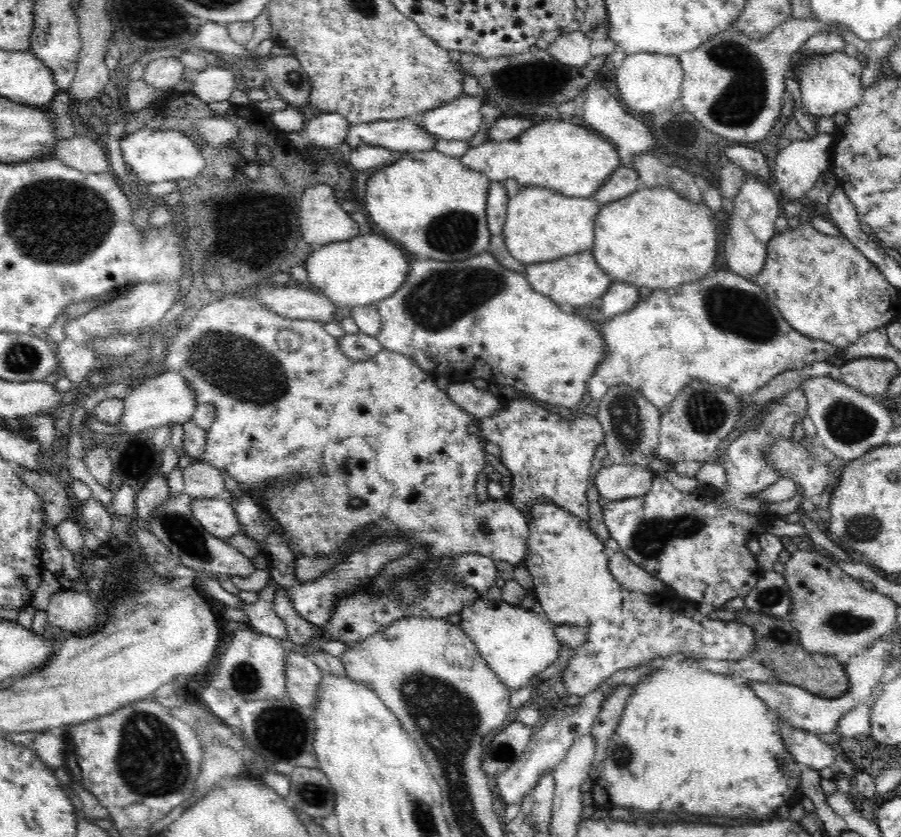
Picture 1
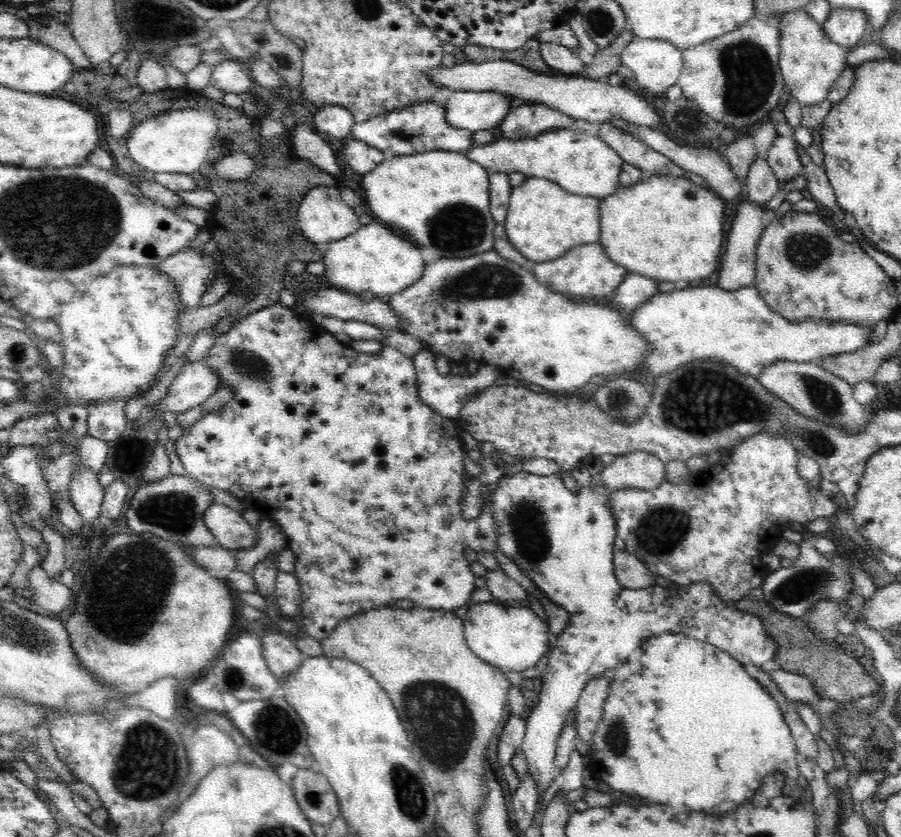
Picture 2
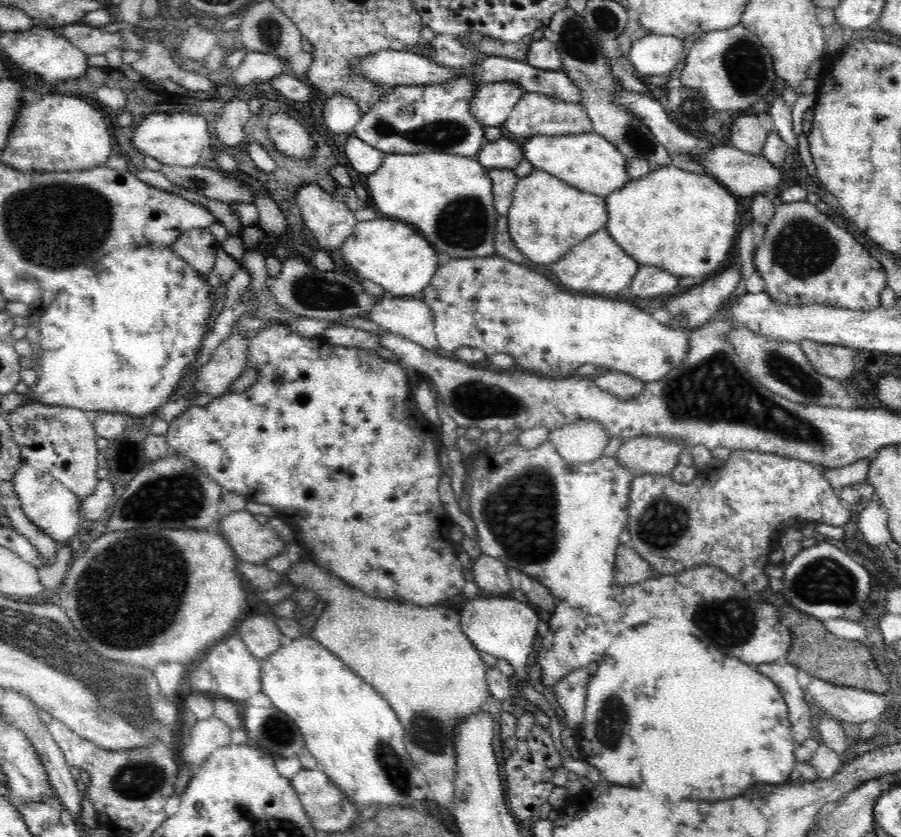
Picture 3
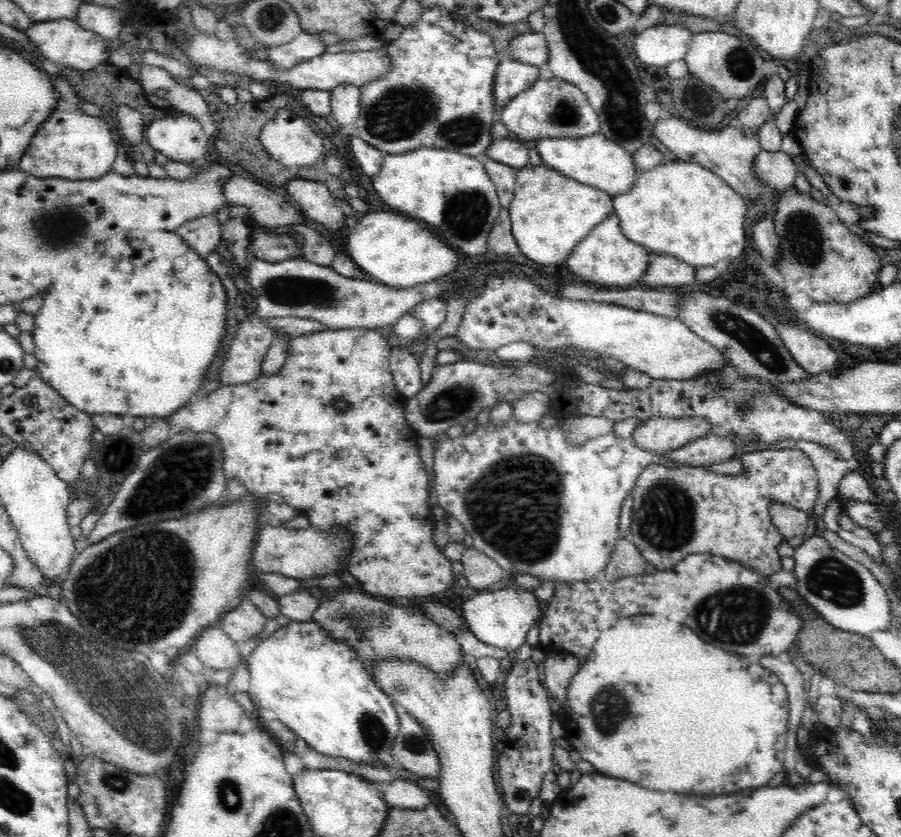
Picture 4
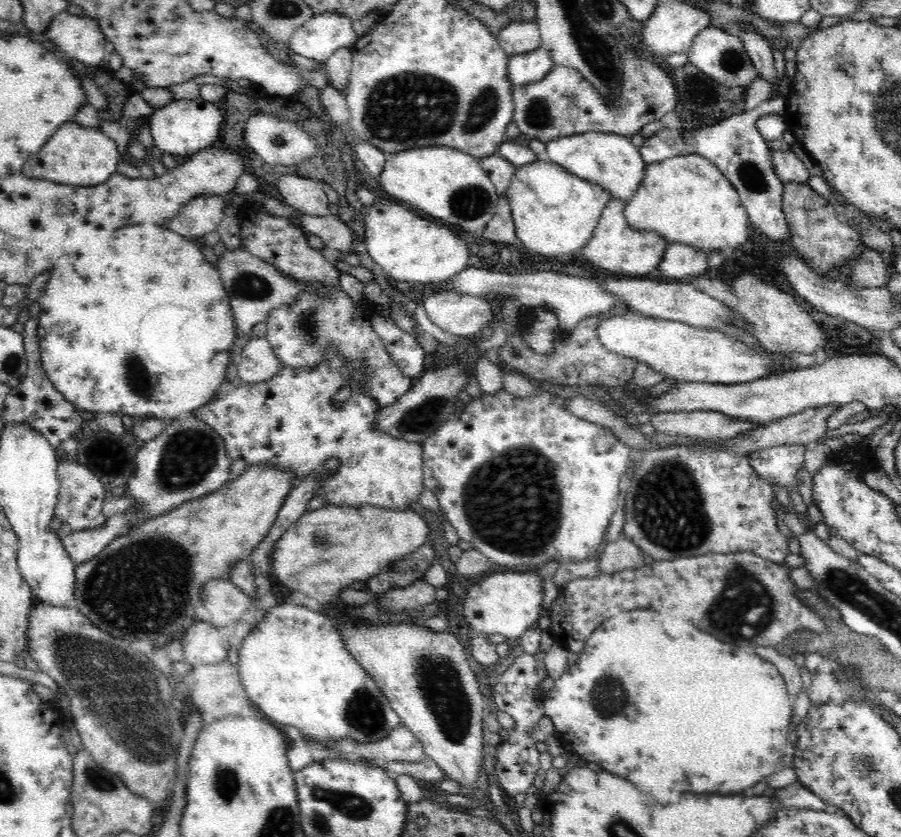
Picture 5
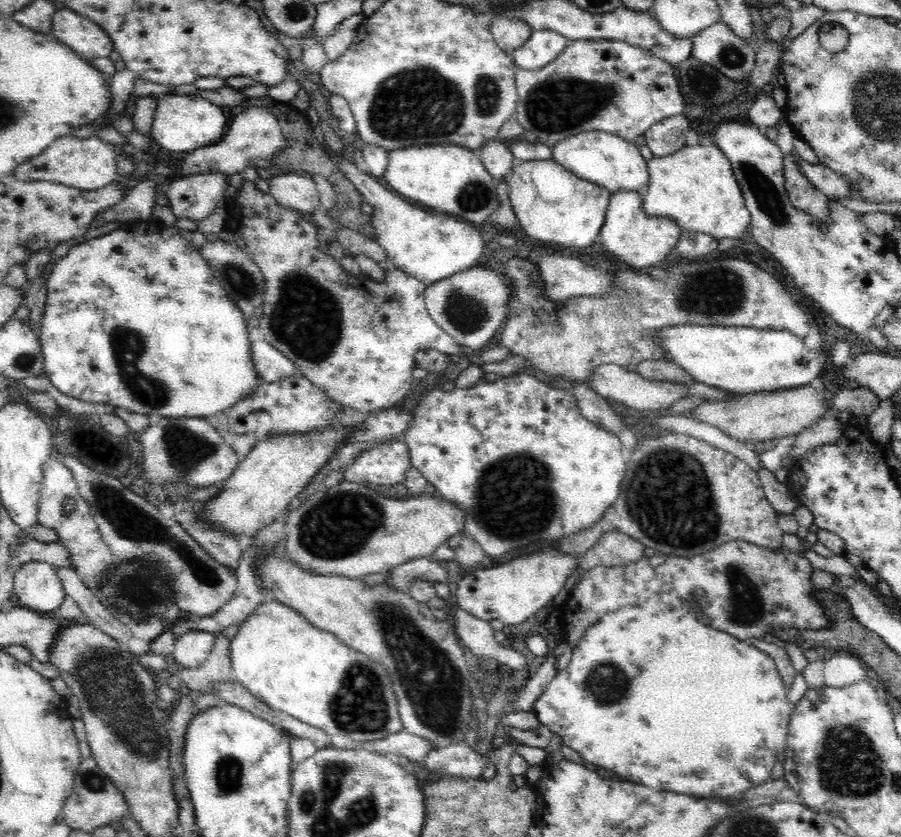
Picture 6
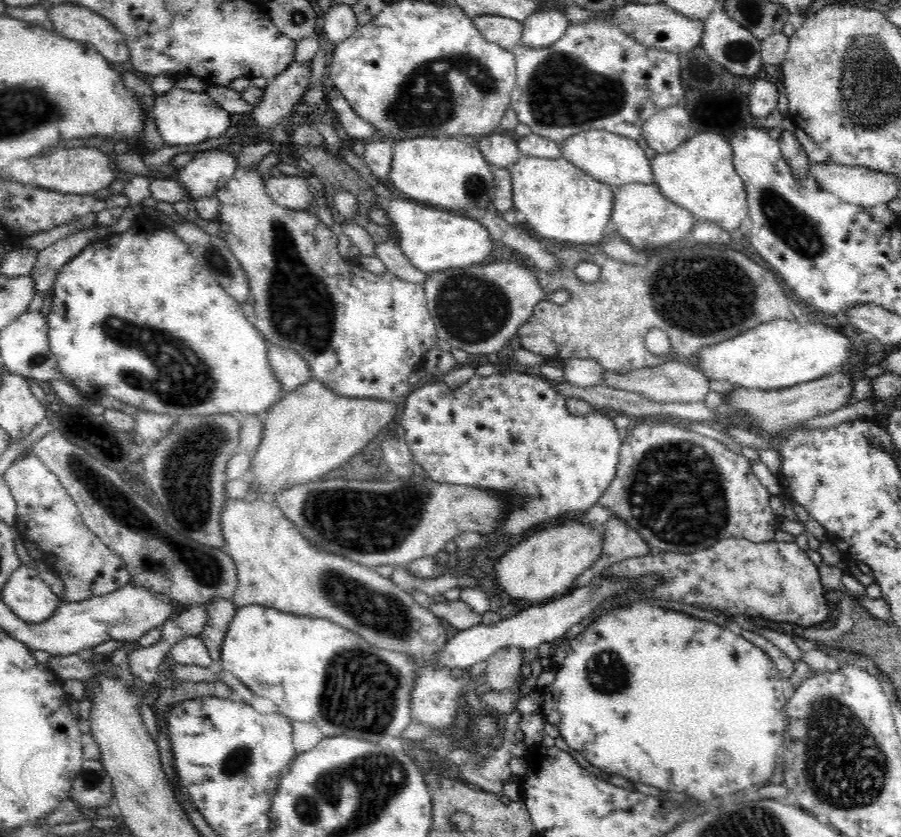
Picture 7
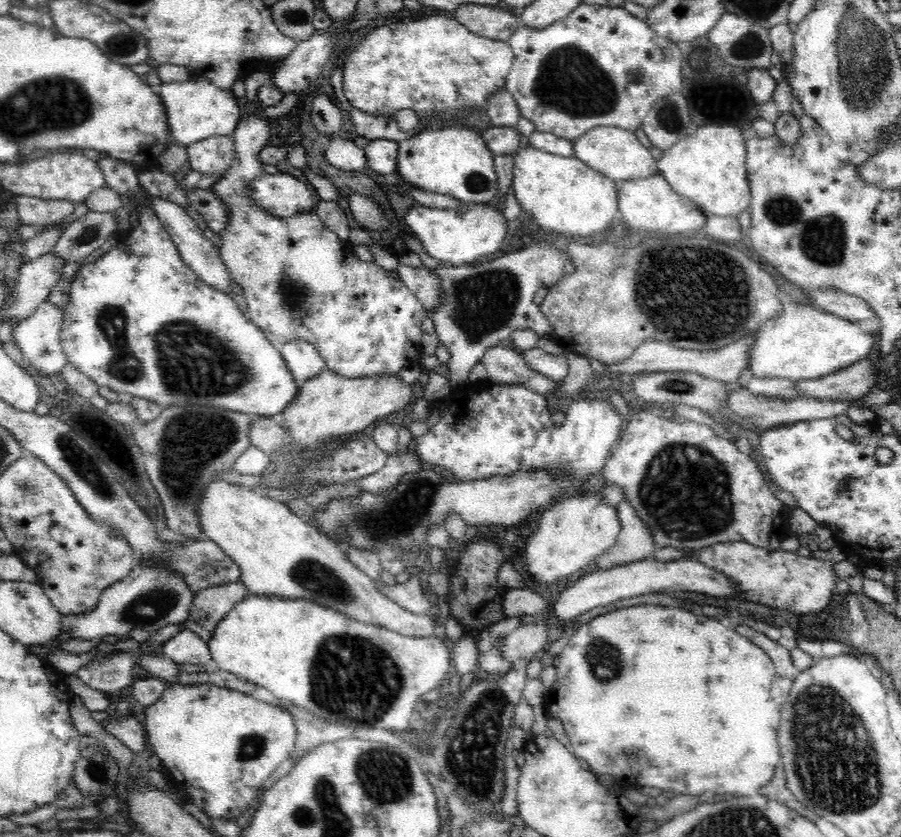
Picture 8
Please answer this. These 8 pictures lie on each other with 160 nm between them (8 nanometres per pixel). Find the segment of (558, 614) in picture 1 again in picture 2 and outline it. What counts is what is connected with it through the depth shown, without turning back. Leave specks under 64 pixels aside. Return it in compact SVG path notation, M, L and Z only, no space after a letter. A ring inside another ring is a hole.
M521 471L511 477L502 476L496 484L499 489L490 492L492 515L498 529L498 548L511 558L522 572L534 574L532 582L552 601L570 614L586 612L593 605L612 604L620 595L620 584L614 568L614 538L617 536L615 518L608 508L607 496L612 492L605 487L596 475L592 477L595 489L581 488L576 494L566 488L564 479L555 474L549 476L535 475Z

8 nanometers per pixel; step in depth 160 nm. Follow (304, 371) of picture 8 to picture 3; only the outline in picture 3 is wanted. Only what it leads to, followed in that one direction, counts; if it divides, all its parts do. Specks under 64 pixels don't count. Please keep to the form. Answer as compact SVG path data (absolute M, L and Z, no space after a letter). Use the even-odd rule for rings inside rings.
M236 332L216 348L212 358L199 368L198 378L194 382L198 395L210 394L216 397L228 392L230 384L247 370L246 350L250 350L250 338Z

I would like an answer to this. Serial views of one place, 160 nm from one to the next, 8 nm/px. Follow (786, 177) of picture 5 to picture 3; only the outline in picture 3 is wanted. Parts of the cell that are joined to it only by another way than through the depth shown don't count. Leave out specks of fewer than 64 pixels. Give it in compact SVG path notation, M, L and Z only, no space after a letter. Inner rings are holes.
M714 143L698 160L697 163L702 166L706 173L711 174L722 186L734 194L736 197L754 196L759 192L768 192L783 183L788 170L788 166L784 168L776 168L763 155L754 156L746 154L732 146L724 146Z

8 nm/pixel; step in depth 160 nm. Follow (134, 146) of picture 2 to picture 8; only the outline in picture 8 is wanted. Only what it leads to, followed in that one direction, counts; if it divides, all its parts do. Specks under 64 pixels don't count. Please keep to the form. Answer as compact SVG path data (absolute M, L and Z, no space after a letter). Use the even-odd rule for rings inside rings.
M197 74L184 82L162 83L157 87L161 103L166 109L170 138L184 146L210 136L232 135L241 116L237 97L232 90L222 90L214 86L205 76Z

